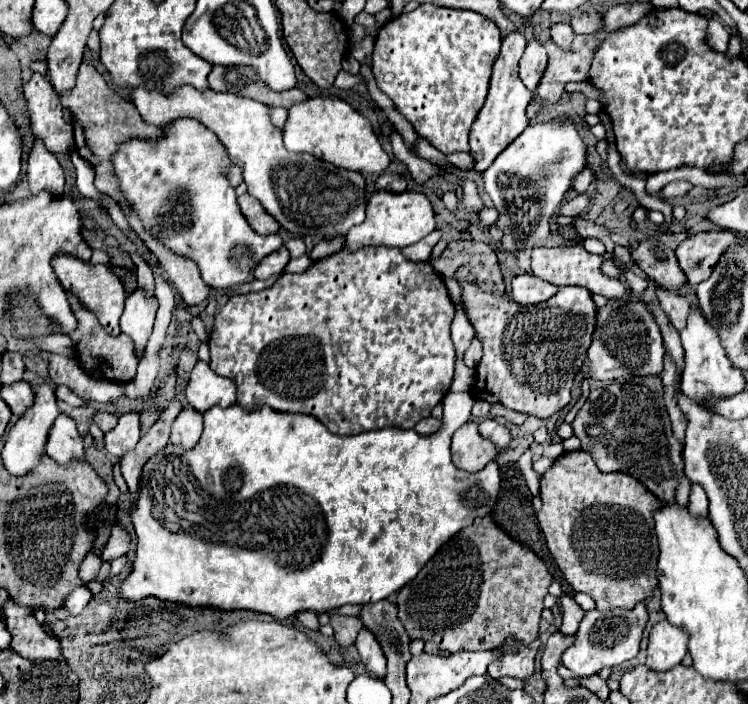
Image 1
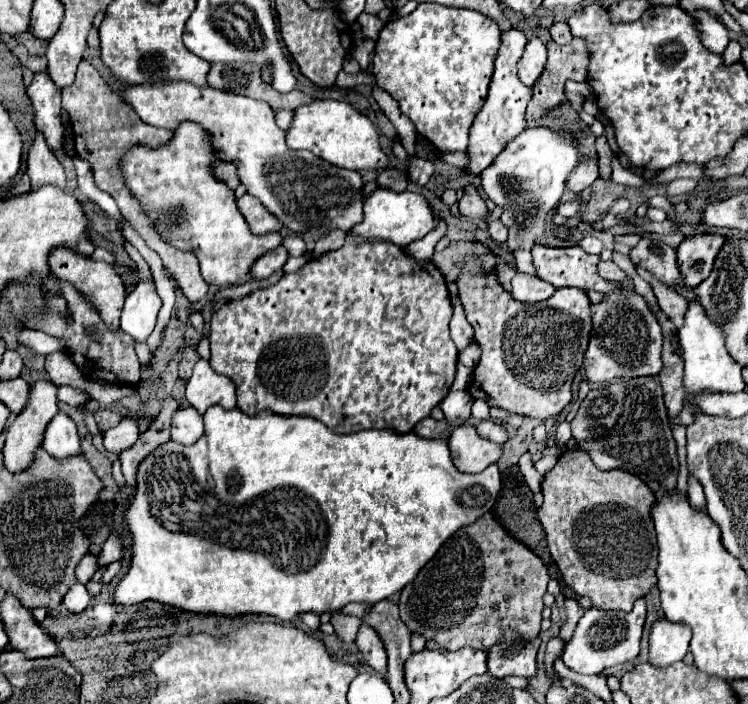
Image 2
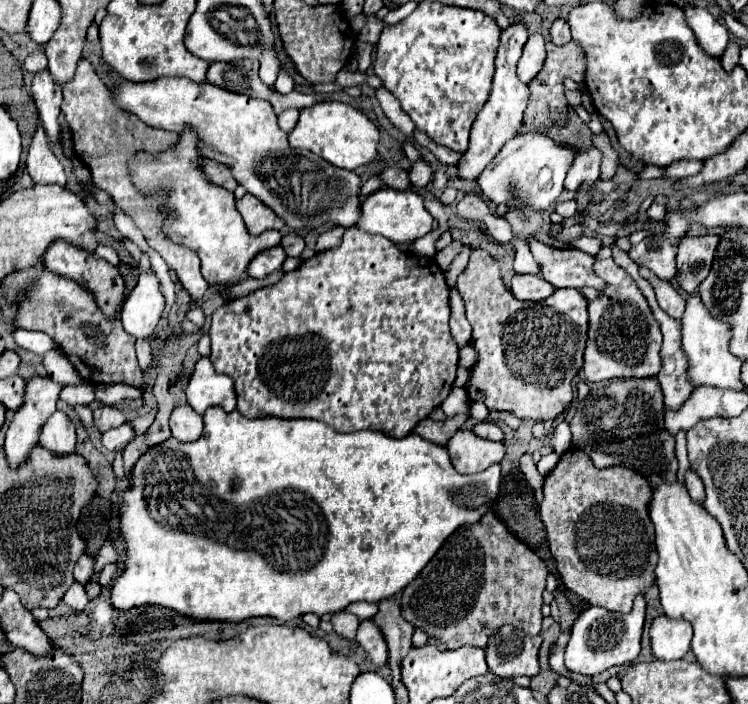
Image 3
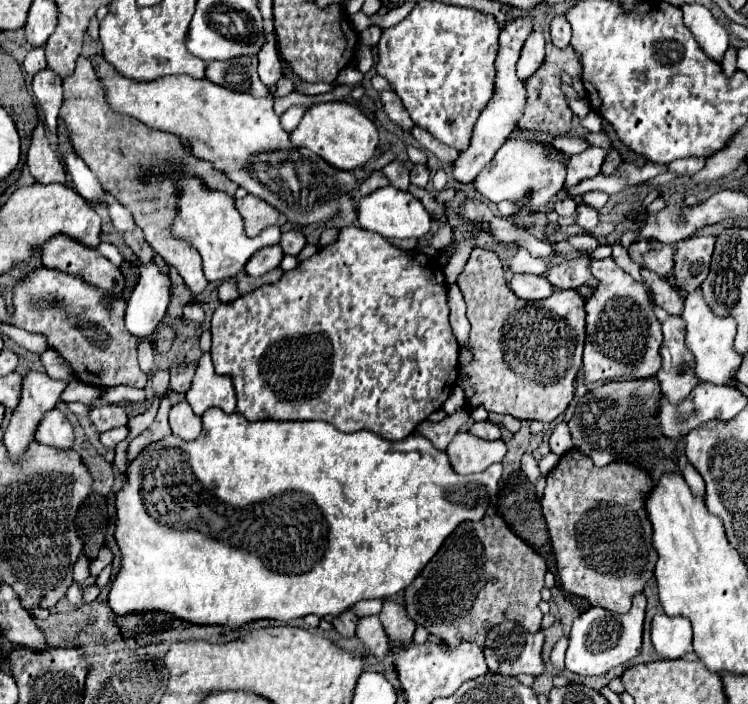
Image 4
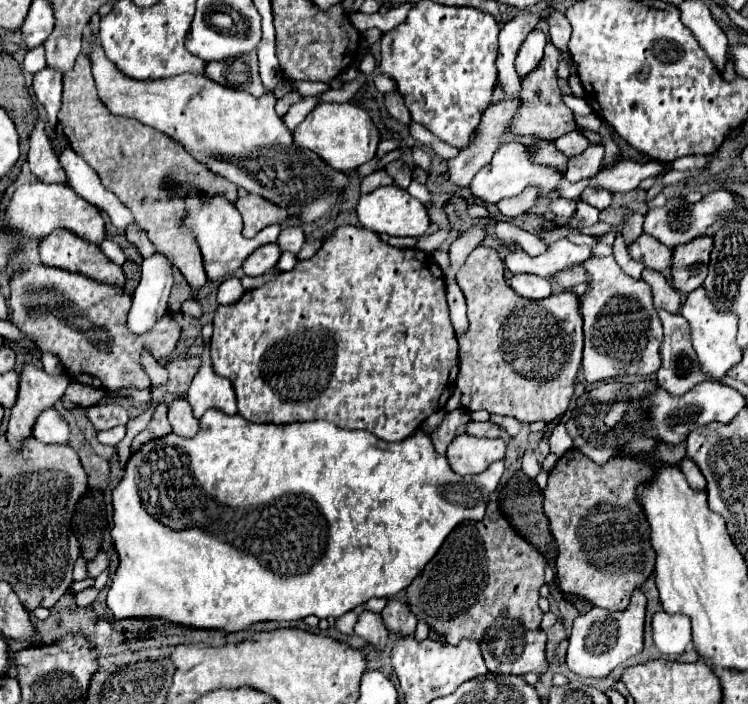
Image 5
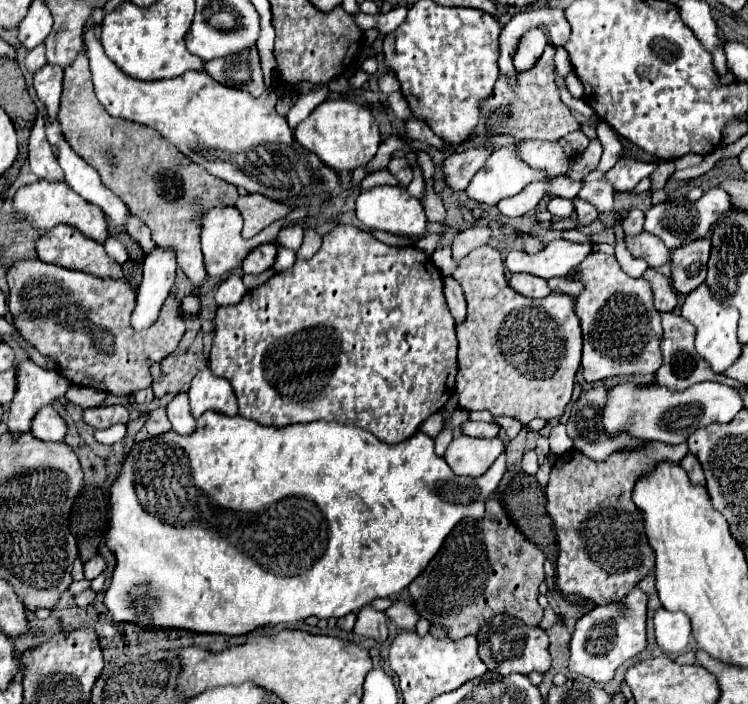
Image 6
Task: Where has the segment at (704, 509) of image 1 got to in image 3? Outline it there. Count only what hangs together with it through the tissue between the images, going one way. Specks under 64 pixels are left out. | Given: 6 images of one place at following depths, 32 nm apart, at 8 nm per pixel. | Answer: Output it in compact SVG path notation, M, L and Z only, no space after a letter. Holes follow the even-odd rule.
M688 470L686 474L686 488L688 488L688 494L692 498L692 502L696 504L702 504L704 502L704 486L702 486L702 480Z

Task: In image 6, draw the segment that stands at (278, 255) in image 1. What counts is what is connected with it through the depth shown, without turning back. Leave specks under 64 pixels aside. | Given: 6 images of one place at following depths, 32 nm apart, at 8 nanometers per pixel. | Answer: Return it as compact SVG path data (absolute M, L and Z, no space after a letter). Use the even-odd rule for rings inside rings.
M260 244L260 248L254 248L248 258L244 258L242 270L244 274L262 274L264 270L272 268L276 262L278 246L276 244Z

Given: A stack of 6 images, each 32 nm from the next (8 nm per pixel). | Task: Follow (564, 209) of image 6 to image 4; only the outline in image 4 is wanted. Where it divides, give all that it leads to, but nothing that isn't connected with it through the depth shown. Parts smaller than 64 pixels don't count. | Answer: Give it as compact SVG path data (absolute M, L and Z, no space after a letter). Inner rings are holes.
M568 198L568 200L560 200L560 202L554 204L554 210L556 210L562 218L574 216L574 214L576 214L576 208L578 208L578 204L576 204L572 198Z

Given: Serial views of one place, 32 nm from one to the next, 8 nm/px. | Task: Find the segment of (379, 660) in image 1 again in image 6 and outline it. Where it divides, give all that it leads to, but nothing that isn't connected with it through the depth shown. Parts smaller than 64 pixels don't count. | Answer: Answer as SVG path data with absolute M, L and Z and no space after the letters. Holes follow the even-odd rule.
M364 606L358 612L358 620L354 626L354 632L364 638L372 638L376 642L386 642L388 638L388 626L386 626L386 616L382 612L372 610L370 606Z

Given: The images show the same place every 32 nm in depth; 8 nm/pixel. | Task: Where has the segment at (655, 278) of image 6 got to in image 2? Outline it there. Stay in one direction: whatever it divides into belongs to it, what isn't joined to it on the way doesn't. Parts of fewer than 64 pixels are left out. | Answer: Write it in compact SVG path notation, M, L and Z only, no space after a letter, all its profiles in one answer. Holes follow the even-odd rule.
M637 266L636 270L639 276L652 284L652 290L654 290L654 294L658 298L660 310L674 322L676 328L682 328L684 326L684 314L688 310L688 300L684 296L680 296L674 288L668 288L666 284L658 284L656 280L652 280L652 276L648 272L644 272L644 269L639 266Z

